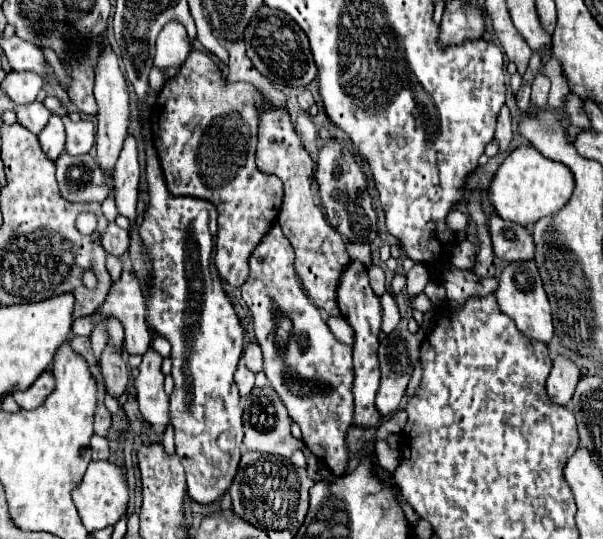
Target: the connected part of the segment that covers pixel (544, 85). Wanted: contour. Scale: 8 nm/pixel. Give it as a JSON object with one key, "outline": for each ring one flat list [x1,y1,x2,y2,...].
{"outline":[[538,74,532,82,532,104,536,104,538,108,544,108,548,102,548,90,550,90,550,80]]}

